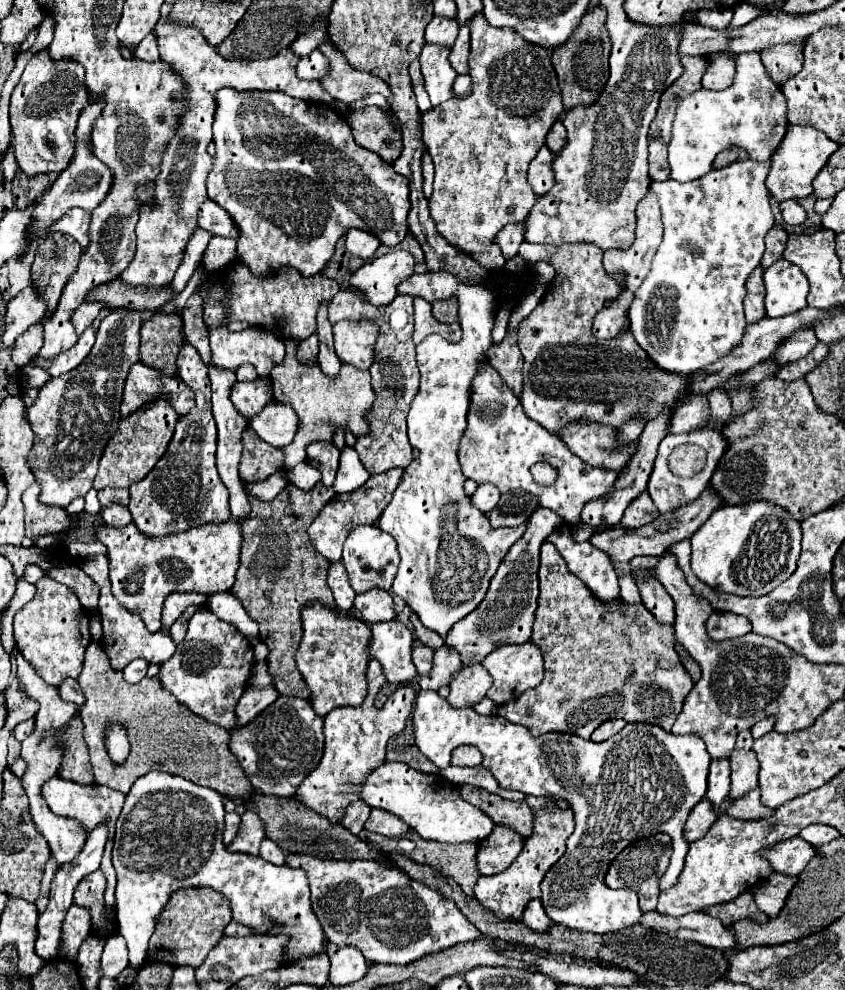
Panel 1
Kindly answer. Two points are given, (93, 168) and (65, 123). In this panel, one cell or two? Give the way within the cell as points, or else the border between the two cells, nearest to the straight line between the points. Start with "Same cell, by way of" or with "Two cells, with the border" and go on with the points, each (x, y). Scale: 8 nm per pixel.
Two cells, with the border (54, 176), (60, 175), (66, 170), (74, 157), (78, 118), (81, 116), (82, 110), (85, 110), (89, 103)

